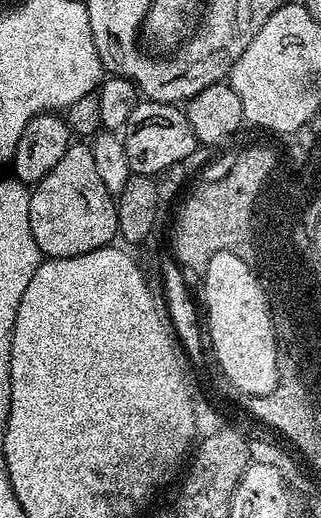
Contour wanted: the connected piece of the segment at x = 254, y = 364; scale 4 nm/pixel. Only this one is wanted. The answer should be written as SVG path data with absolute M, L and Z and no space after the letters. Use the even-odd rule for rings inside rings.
M220 252L219 254L215 254L215 258L211 258L211 262L206 266L203 273L203 279L205 279L205 308L203 304L203 312L207 317L207 340L211 345L212 355L213 352L217 355L216 367L228 378L230 383L234 384L239 391L247 395L263 396L271 394L276 386L277 380L277 338L276 330L273 328L273 316L270 312L269 300L256 274L249 268L246 262L243 262L243 258L239 258L230 252Z

